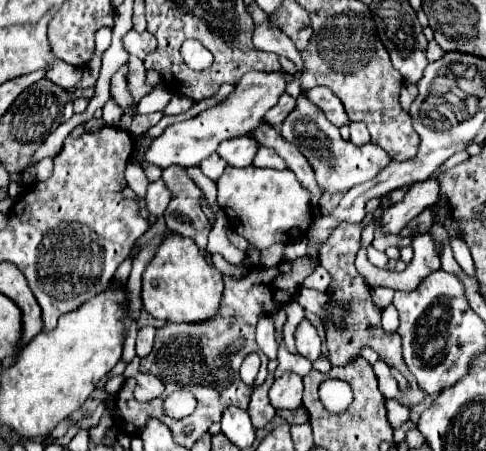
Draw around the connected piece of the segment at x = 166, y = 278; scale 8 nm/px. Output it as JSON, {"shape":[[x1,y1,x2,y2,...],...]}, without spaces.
{"shape":[[167,233,143,271,143,307,155,319,173,323,195,323,201,319,211,319,221,303,223,279,221,273,211,263,211,257,203,253,193,239,183,235]]}

